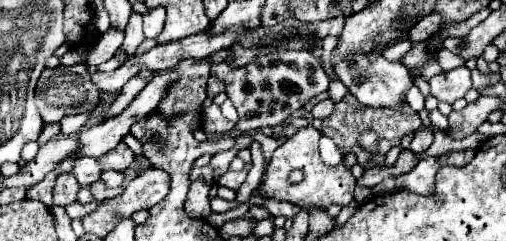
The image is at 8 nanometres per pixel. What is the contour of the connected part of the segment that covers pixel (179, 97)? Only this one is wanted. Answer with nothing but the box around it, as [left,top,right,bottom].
[158,59,212,117]

